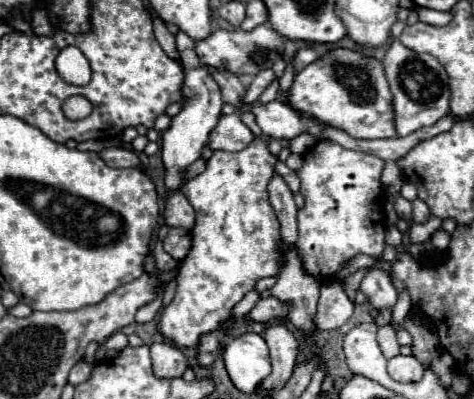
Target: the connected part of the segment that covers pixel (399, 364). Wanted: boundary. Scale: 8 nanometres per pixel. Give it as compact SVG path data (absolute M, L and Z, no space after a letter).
M397 355L387 361L387 373L393 381L415 383L423 377L423 367L413 355Z

